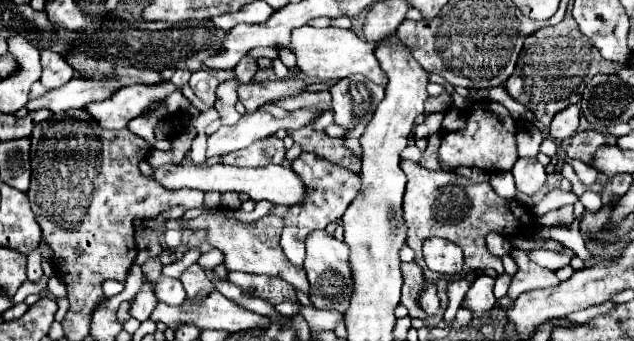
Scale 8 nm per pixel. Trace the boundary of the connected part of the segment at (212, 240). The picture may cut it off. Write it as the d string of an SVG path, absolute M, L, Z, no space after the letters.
M218 209L212 215L200 215L196 219L182 219L184 227L192 229L208 229L208 243L214 245L224 253L224 265L228 271L242 271L242 273L264 273L272 277L282 277L284 281L292 283L298 291L308 293L308 279L306 271L302 267L294 267L282 247L280 247L280 233L284 229L284 219L276 217L274 213L268 213L266 217L254 221L254 223L240 223L232 217L224 215L224 209Z

